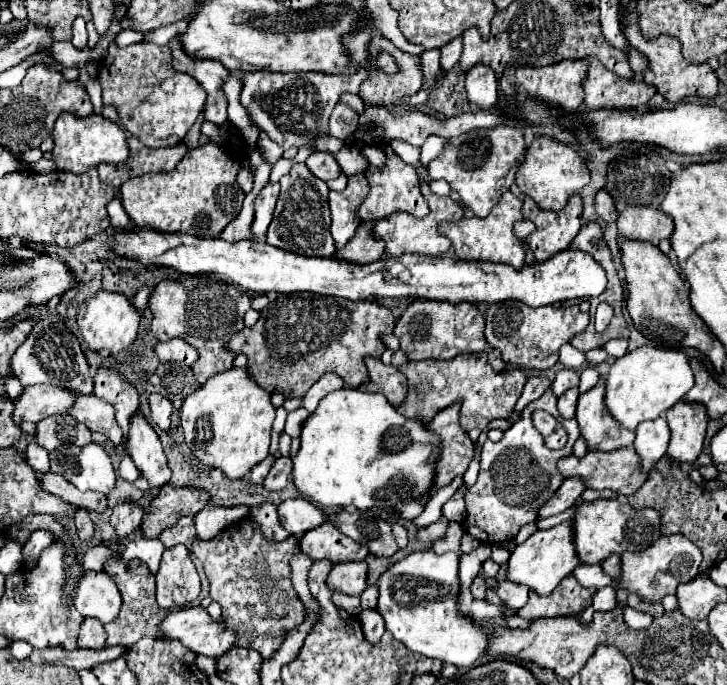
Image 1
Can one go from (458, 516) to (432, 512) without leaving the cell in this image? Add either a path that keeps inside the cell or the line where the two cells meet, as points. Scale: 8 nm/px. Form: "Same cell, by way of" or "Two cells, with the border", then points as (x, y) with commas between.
Two cells, with the border (443, 515), (444, 505), (456, 493)

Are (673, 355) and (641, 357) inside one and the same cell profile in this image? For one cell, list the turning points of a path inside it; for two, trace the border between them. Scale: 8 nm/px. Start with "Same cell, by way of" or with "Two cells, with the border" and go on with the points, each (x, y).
Same cell, by way of (657, 355)

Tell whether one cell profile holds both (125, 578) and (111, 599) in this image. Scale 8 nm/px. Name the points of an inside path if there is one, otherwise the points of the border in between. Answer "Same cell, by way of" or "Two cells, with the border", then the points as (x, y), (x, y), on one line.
Two cells, with the border (103, 571), (116, 583), (117, 589), (120, 589), (123, 598), (123, 604), (116, 620), (103, 625)

